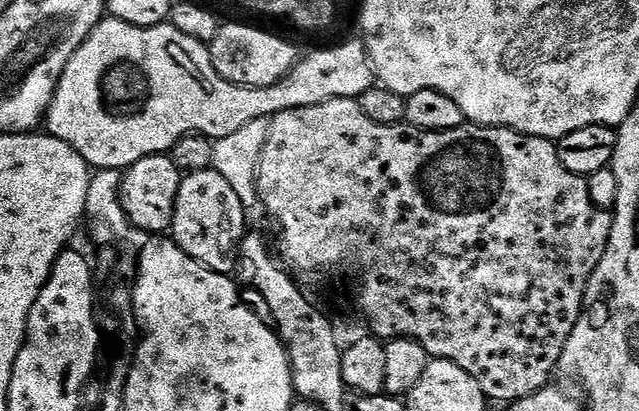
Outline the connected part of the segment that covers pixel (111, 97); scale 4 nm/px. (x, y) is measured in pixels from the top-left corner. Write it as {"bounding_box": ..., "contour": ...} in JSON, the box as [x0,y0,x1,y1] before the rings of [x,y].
{"bounding_box":[44,18,375,170],"contour":[[[103,18],[92,34],[72,54],[68,66],[64,66],[54,97],[46,110],[44,128],[47,133],[72,146],[91,169],[116,168],[125,170],[149,156],[169,153],[180,138],[199,135],[216,141],[236,134],[244,126],[257,120],[265,121],[284,110],[296,110],[316,106],[325,100],[348,98],[357,100],[364,90],[375,87],[374,67],[361,39],[346,40],[335,48],[322,48],[299,59],[290,73],[272,86],[249,88],[228,82],[216,70],[207,45],[180,34],[169,22],[151,28],[132,26],[123,20]]]}

